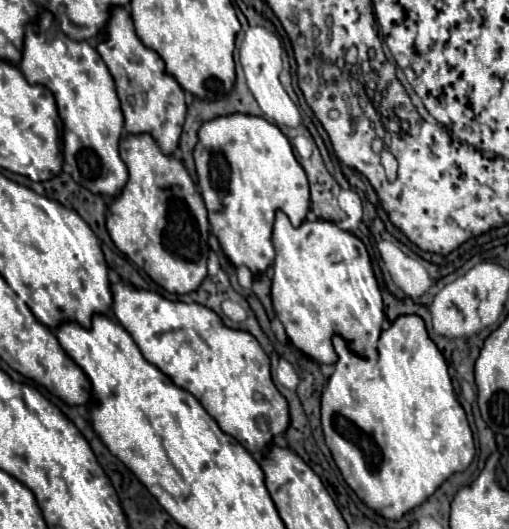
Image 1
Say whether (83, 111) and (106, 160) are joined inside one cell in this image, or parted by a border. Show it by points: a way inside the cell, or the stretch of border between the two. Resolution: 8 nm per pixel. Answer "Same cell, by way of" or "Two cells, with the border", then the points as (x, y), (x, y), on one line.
Same cell, by way of (94, 135)

